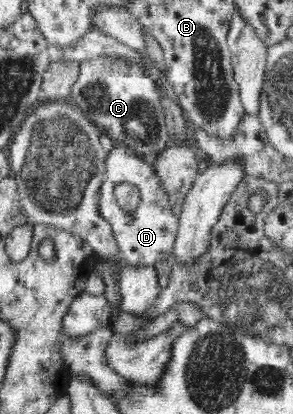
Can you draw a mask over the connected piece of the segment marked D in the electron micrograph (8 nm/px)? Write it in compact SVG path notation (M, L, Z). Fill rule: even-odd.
M115 143L111 150L105 152L103 164L105 170L102 185L96 192L97 212L107 224L110 224L127 264L154 267L156 262L170 259L178 233L178 217L170 211L166 192L161 188L158 178L154 175L149 159L138 155L124 145ZM119 183L133 183L140 187L141 203L132 214L128 214L117 204L114 186Z

